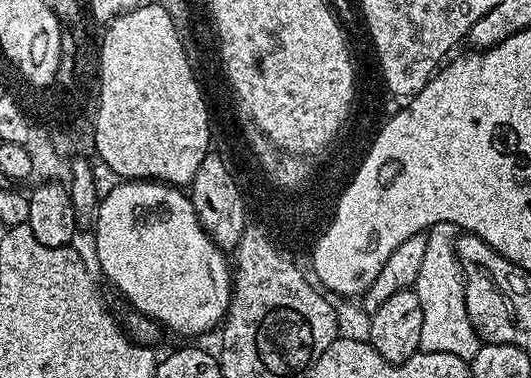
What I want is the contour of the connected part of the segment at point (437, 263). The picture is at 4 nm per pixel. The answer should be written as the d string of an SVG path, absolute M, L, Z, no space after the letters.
M440 223L427 232L427 254L415 290L419 305L423 305L423 333L419 333L421 350L431 353L455 353L455 357L472 361L483 345L483 340L473 327L465 304L465 274L457 256L458 228L451 223Z

